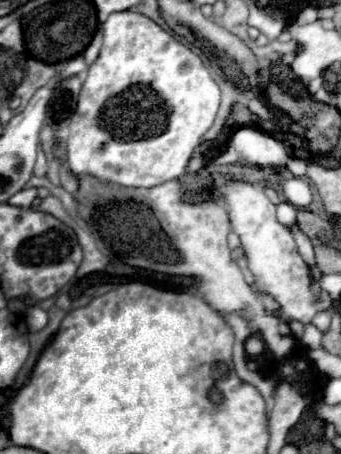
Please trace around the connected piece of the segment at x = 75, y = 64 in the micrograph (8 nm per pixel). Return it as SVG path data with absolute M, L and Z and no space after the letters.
M75 56L75 58L71 58L71 60L67 62L67 66L59 72L59 78L63 80L63 78L69 78L69 76L77 76L77 74L81 74L81 72L85 72L85 70L87 70L87 64L85 64L83 56Z

